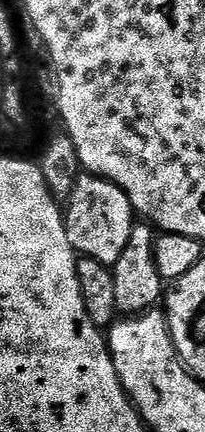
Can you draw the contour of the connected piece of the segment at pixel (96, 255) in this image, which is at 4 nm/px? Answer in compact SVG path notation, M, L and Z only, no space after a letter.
M80 173L73 184L70 198L65 202L65 221L67 224L67 235L69 244L73 244L76 255L92 258L106 266L115 266L121 257L121 251L129 240L129 232L134 228L137 221L135 209L129 204L129 196L104 178L98 178L96 174Z

